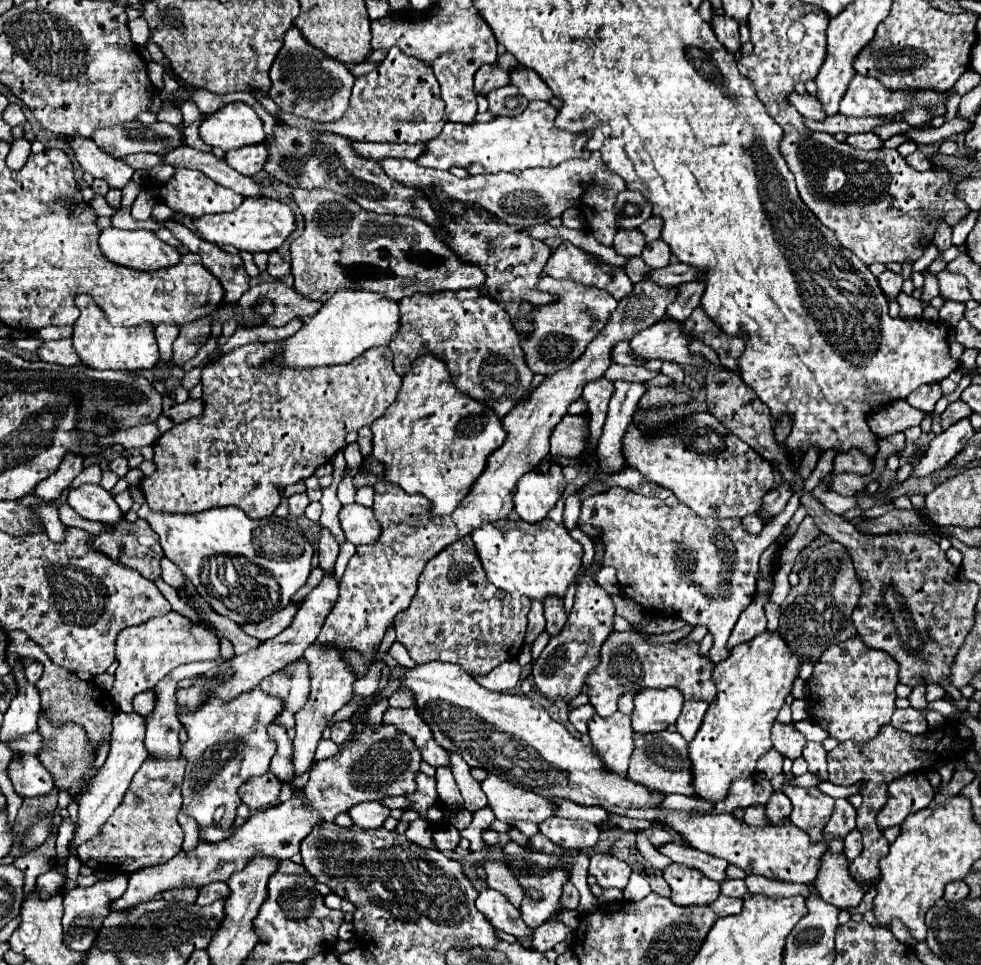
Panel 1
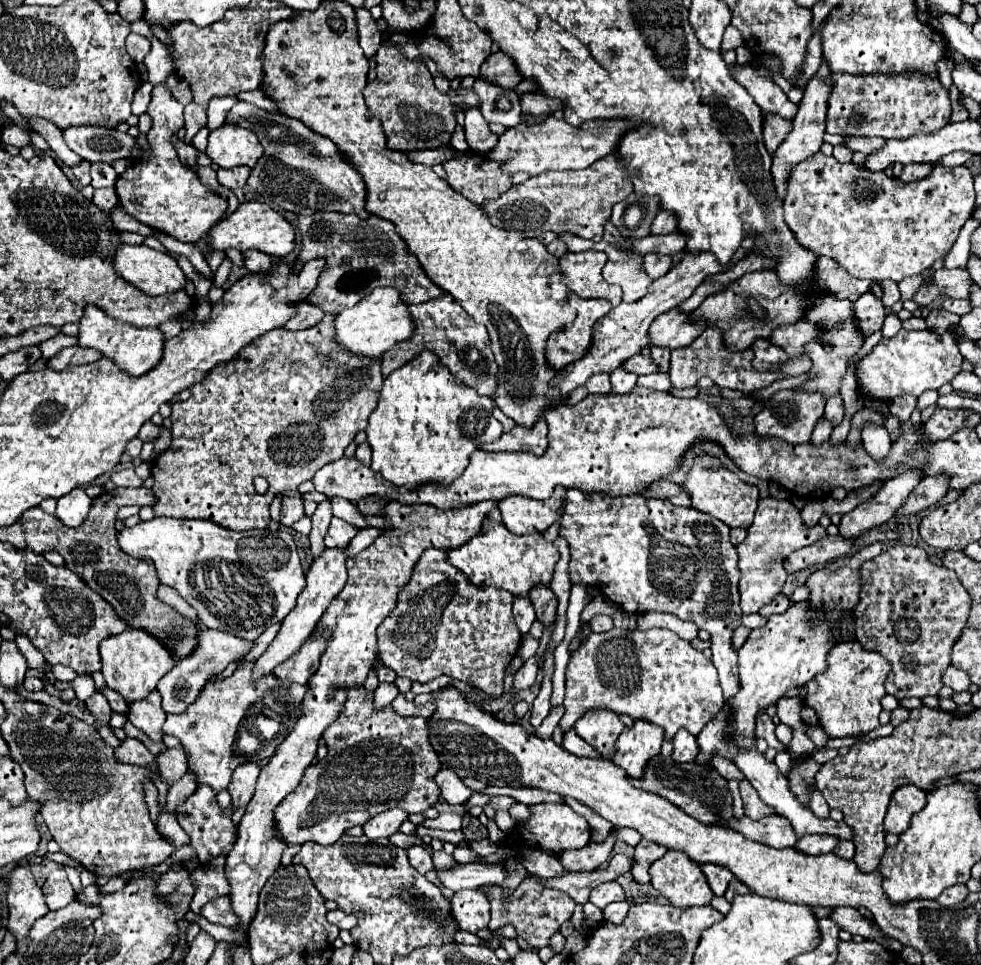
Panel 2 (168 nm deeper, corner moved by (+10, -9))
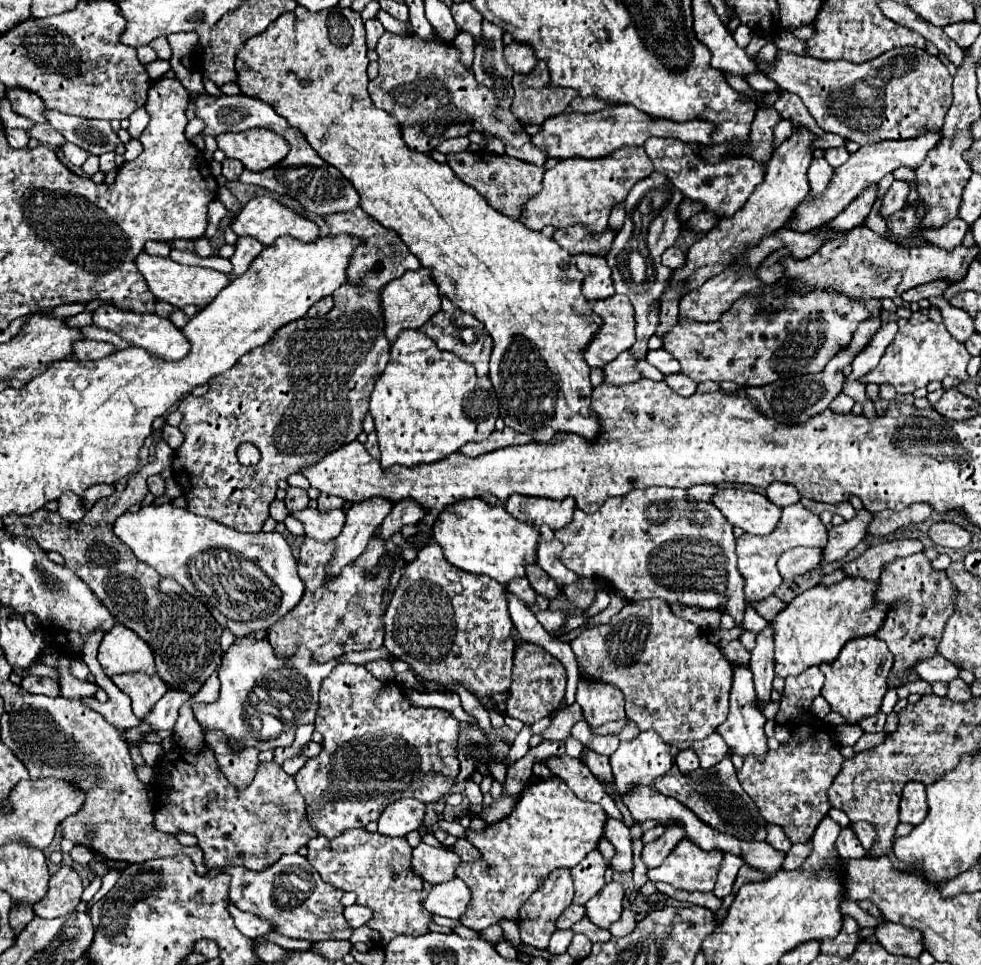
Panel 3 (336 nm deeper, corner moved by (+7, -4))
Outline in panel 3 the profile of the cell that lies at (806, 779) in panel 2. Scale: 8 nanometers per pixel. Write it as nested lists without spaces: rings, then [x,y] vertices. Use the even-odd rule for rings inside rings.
[[[809,667],[809,671],[803,671],[797,677],[785,679],[785,693],[781,697],[781,709],[775,715],[775,721],[789,725],[793,737],[779,749],[769,751],[769,759],[765,763],[745,759],[743,769],[737,773],[741,787],[757,805],[761,817],[769,823],[781,825],[793,843],[803,843],[809,839],[817,823],[829,813],[831,807],[827,801],[827,789],[843,763],[843,755],[839,753],[839,745],[833,741],[829,727],[809,715],[809,703],[819,695],[821,687],[823,673],[819,667]]]

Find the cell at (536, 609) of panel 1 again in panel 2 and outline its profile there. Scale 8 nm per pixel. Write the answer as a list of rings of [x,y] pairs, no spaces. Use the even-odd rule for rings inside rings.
[[[516,596],[514,602],[512,602],[512,610],[514,610],[514,620],[516,620],[520,632],[526,634],[526,632],[530,630],[532,622],[536,620],[536,616],[534,616],[534,606],[530,604],[530,598],[526,598],[526,596]]]

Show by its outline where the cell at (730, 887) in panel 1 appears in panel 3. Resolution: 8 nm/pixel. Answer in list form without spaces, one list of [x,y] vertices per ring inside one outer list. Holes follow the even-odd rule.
[[[741,867],[739,869],[739,875],[737,875],[737,879],[735,879],[735,885],[733,885],[733,893],[737,893],[739,891],[739,887],[743,885],[743,883],[755,883],[755,881],[763,881],[767,875],[761,875],[759,871],[753,871],[751,867]]]

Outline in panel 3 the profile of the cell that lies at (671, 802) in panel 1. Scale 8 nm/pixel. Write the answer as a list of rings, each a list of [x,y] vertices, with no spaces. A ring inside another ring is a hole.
[[[767,823],[767,825],[765,825],[765,831],[767,831],[767,841],[769,841],[775,849],[779,849],[779,851],[783,851],[783,853],[787,853],[787,851],[791,849],[791,841],[789,841],[789,837],[785,835],[783,827],[773,825],[773,823]]]

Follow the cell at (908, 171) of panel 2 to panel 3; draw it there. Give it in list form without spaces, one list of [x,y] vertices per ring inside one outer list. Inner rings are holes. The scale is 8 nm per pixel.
[[[893,181],[893,185],[889,187],[889,191],[883,197],[883,205],[881,205],[881,217],[891,215],[895,211],[899,211],[901,205],[905,205],[905,199],[909,195],[909,185],[905,181]]]

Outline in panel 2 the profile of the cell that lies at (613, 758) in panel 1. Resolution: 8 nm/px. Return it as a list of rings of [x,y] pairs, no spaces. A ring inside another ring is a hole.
[[[602,708],[602,710],[586,712],[586,716],[582,716],[576,722],[574,730],[582,740],[594,746],[604,758],[610,758],[614,752],[614,742],[624,730],[624,722],[616,712]]]

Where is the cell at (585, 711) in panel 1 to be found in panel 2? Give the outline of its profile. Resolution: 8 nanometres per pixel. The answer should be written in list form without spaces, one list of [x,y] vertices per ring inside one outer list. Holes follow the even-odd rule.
[[[574,730],[564,734],[564,748],[568,752],[574,752],[574,756],[598,756],[598,752],[594,752],[594,748],[590,748],[580,736],[576,736]]]

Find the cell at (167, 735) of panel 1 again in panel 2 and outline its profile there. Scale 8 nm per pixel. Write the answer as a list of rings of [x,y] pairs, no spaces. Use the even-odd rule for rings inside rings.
[[[154,690],[150,696],[142,700],[134,700],[128,704],[128,720],[138,726],[140,730],[146,732],[148,738],[152,740],[162,740],[162,724],[166,720],[166,714],[162,712],[160,706],[160,692]]]

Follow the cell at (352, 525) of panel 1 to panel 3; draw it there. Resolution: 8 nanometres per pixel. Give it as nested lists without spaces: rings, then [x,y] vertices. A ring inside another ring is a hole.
[[[303,509],[293,513],[293,517],[303,523],[305,537],[311,537],[315,541],[333,541],[345,525],[345,513],[341,509],[327,513],[321,513],[317,509]]]

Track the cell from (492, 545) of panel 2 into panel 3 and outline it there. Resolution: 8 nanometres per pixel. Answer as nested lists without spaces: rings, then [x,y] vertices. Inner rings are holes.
[[[461,499],[453,507],[439,513],[433,525],[433,537],[441,545],[445,559],[469,573],[489,575],[499,583],[525,577],[525,567],[537,563],[537,545],[541,533],[527,523],[513,519],[501,505],[489,507],[483,499]]]

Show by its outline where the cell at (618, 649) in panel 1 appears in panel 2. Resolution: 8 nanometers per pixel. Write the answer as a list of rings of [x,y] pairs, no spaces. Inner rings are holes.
[[[612,628],[602,634],[590,634],[580,648],[570,654],[566,668],[566,712],[560,720],[560,728],[568,732],[576,718],[588,710],[608,708],[618,714],[628,714],[634,720],[660,726],[664,730],[664,740],[672,742],[680,728],[698,736],[722,710],[722,704],[724,698],[714,664],[702,652],[694,650],[690,642],[666,628]],[[658,652],[666,654],[658,658]]]

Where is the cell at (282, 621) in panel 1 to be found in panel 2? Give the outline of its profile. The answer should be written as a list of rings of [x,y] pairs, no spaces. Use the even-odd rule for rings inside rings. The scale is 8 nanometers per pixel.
[[[202,630],[196,652],[192,656],[188,656],[186,660],[176,662],[174,668],[158,682],[158,692],[162,694],[162,710],[166,714],[186,712],[186,708],[190,704],[194,704],[194,700],[198,700],[198,696],[202,694],[202,688],[206,686],[206,682],[212,676],[220,674],[228,666],[228,662],[236,660],[242,654],[248,654],[250,650],[252,650],[252,642],[248,642],[248,640],[240,640],[236,636],[230,636],[228,632]]]

